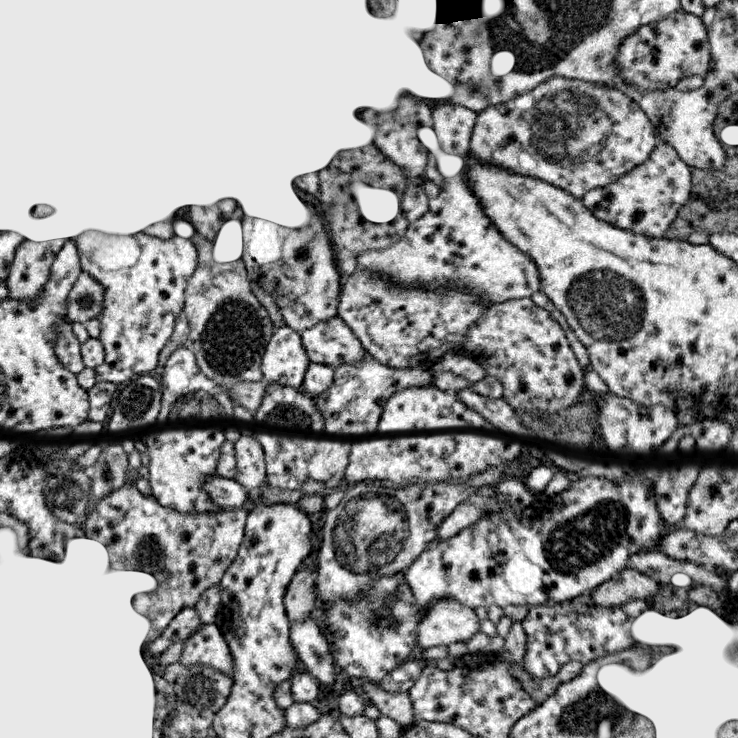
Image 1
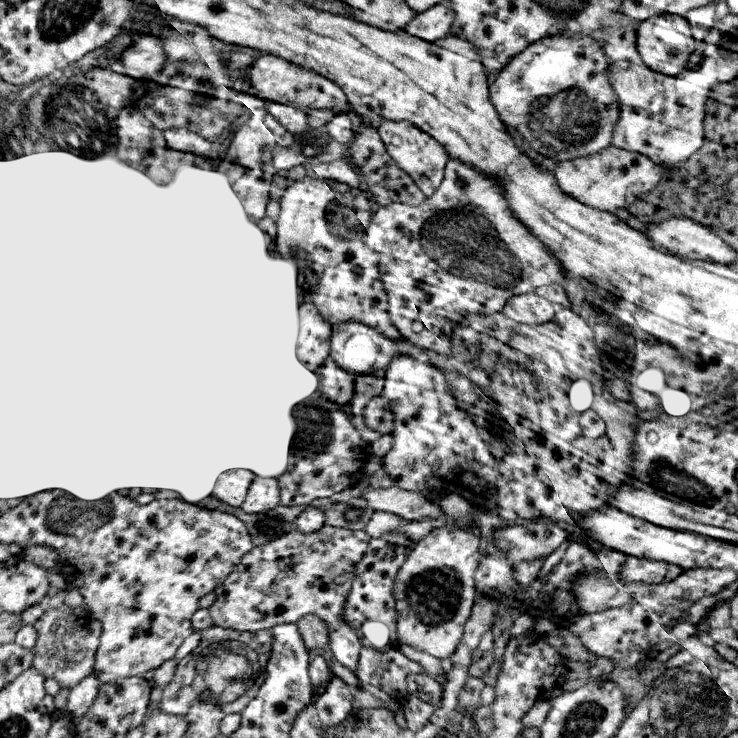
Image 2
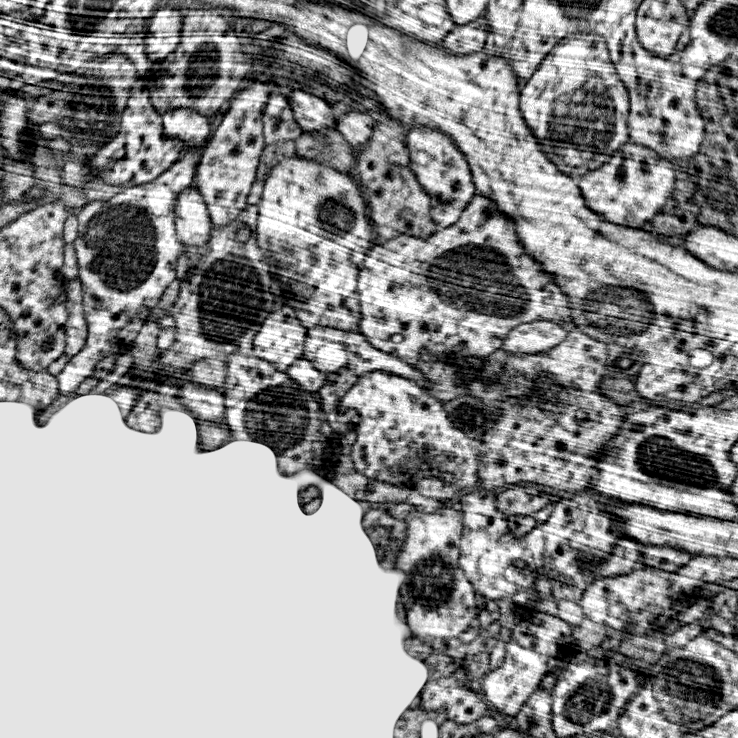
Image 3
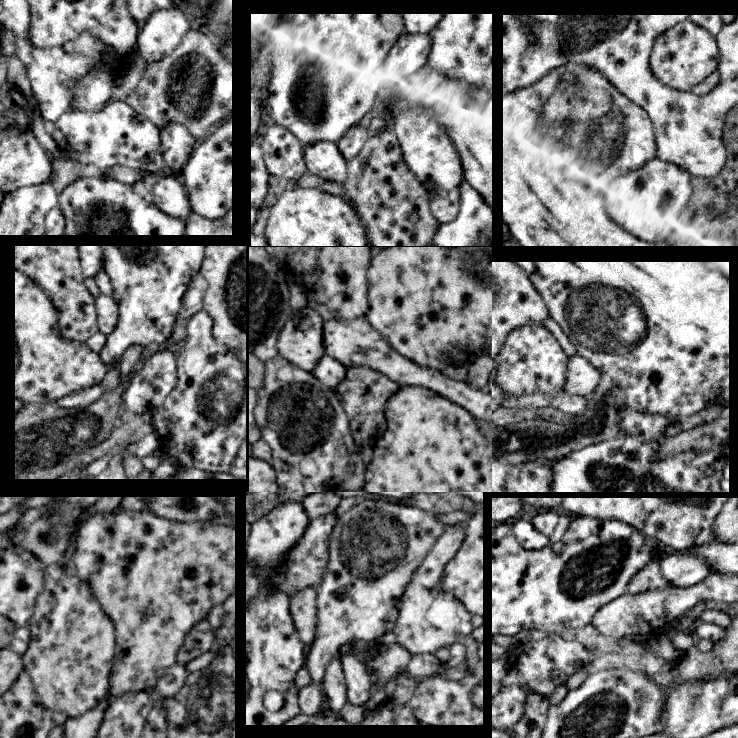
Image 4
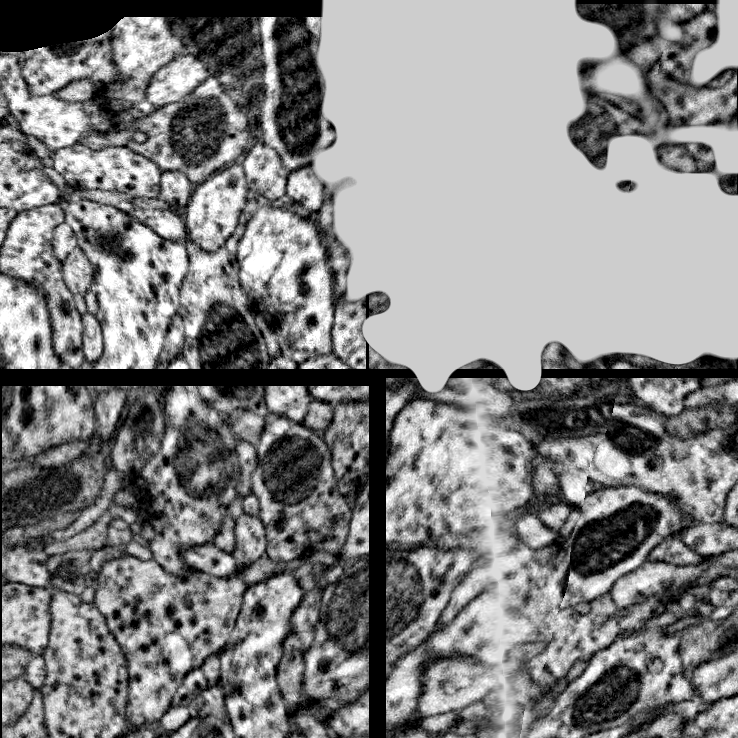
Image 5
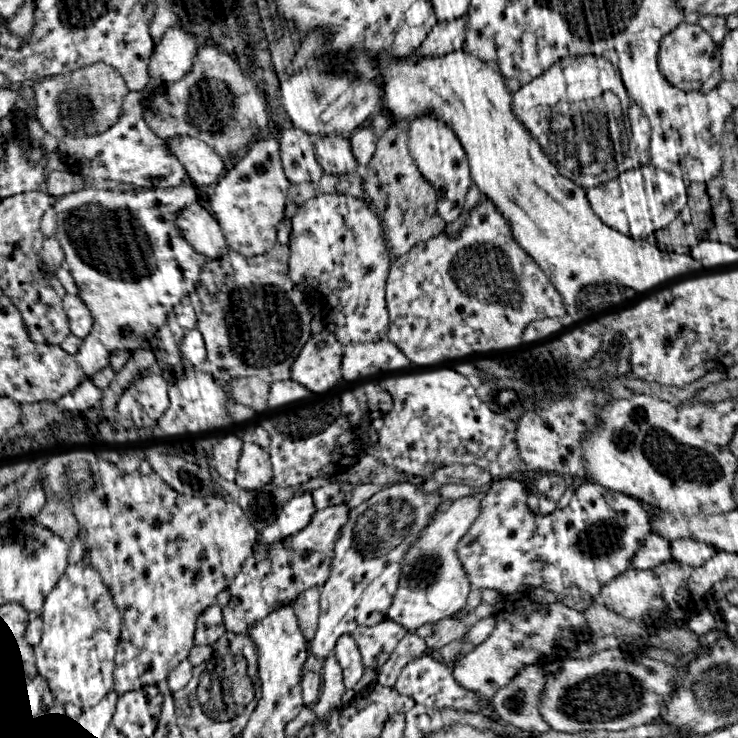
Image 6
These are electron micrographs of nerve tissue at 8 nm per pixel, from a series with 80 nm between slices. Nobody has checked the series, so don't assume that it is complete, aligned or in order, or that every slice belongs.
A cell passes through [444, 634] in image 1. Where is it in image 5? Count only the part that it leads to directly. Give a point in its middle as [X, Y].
[450, 685]

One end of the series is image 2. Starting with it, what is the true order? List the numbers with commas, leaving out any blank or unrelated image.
2, 3, 6, 4, 5, 1

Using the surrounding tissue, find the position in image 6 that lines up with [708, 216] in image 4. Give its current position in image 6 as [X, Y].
[706, 221]

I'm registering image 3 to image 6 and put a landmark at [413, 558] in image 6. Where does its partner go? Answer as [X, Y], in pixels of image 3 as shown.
[413, 574]

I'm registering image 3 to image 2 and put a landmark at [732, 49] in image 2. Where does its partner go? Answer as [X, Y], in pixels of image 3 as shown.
[725, 29]

